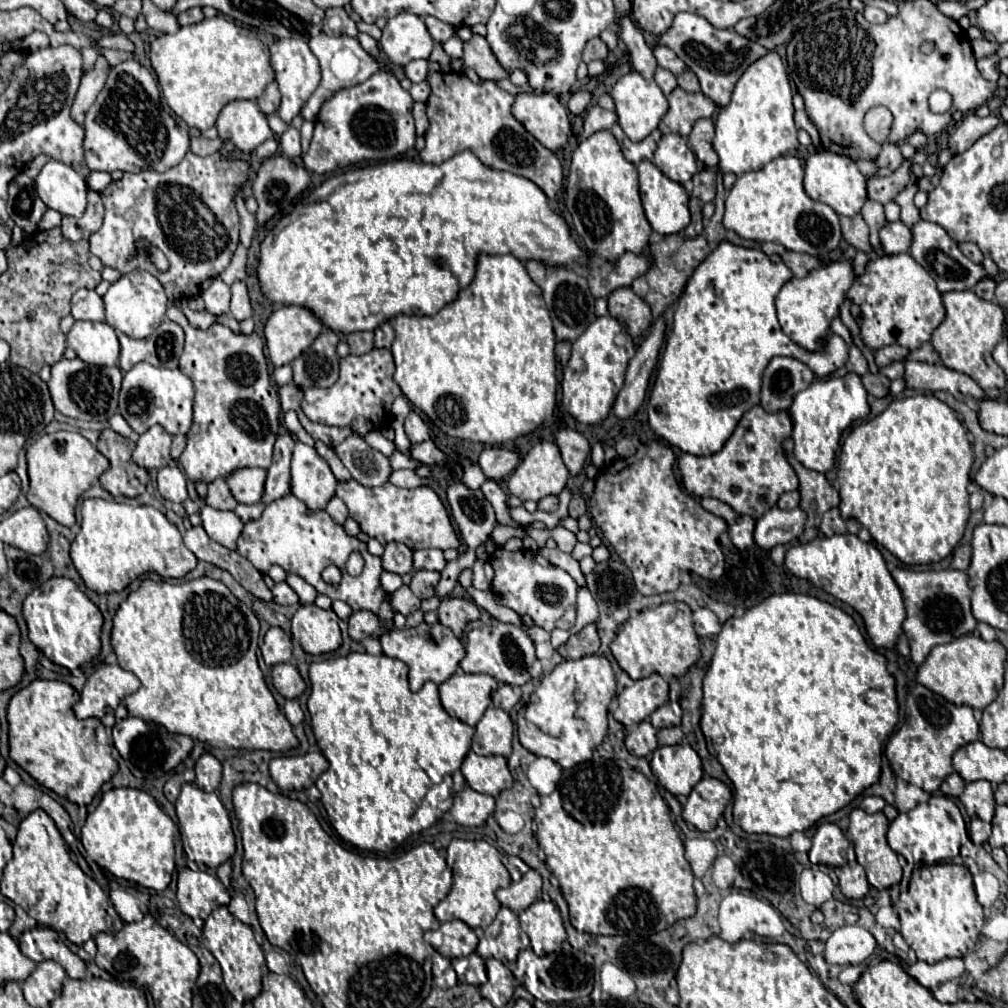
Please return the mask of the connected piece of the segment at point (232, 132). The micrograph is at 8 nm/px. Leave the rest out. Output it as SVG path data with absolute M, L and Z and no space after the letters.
M231 101L227 103L215 123L219 137L229 139L241 153L253 153L263 141L273 137L267 125L267 117L261 115L255 101Z

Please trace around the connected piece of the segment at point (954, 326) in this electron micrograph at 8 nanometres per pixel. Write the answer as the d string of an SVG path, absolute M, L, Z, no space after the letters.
M949 291L943 295L943 305L947 309L947 315L931 337L931 343L939 353L943 365L969 375L983 391L995 391L1005 387L1005 373L991 357L993 347L1001 341L1003 335L1003 309L997 303L979 299L973 291Z

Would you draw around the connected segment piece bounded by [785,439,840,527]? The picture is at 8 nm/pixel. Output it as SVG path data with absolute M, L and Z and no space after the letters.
M791 439L785 441L785 453L789 463L793 465L797 477L799 477L799 493L801 493L801 509L807 513L809 523L815 523L815 527L821 523L821 515L833 507L838 507L840 497L838 491L831 487L831 483L825 479L823 473L811 471L801 467L791 455Z

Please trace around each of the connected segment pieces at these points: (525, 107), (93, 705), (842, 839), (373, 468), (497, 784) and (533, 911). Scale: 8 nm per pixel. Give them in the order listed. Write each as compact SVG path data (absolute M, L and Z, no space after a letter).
M517 95L513 115L547 149L559 151L567 145L571 133L569 115L557 95Z
M103 663L87 679L81 691L81 701L73 705L73 711L77 719L101 719L105 713L115 711L123 697L135 693L139 687L141 681L131 671L125 671L119 665Z
M821 823L813 835L809 859L815 865L841 867L849 861L855 861L855 853L853 845L835 823Z
M351 435L343 443L339 443L335 447L335 453L349 469L353 479L365 487L385 485L389 481L389 475L393 473L389 457L367 445L359 435Z
M469 751L461 765L461 771L471 789L475 789L479 793L487 793L491 797L497 797L503 789L509 789L513 785L513 777L509 773L507 759L501 755L481 757L481 755Z
M535 901L519 915L519 921L530 939L532 950L539 956L557 951L567 939L563 919L555 903Z

